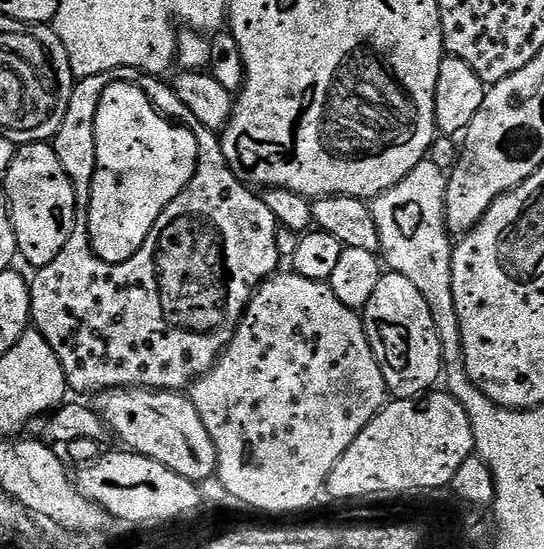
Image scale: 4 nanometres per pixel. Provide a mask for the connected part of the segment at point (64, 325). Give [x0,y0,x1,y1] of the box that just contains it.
[30,66,281,394]

